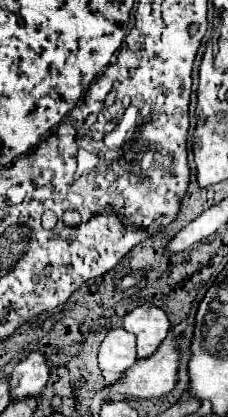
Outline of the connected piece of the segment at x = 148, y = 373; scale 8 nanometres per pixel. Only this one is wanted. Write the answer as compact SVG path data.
M173 334L167 336L167 340L159 346L159 350L147 358L139 360L135 366L131 366L123 378L119 378L107 394L107 400L121 400L123 396L135 396L135 398L157 398L163 394L169 394L177 382L177 364L179 364L179 344Z

